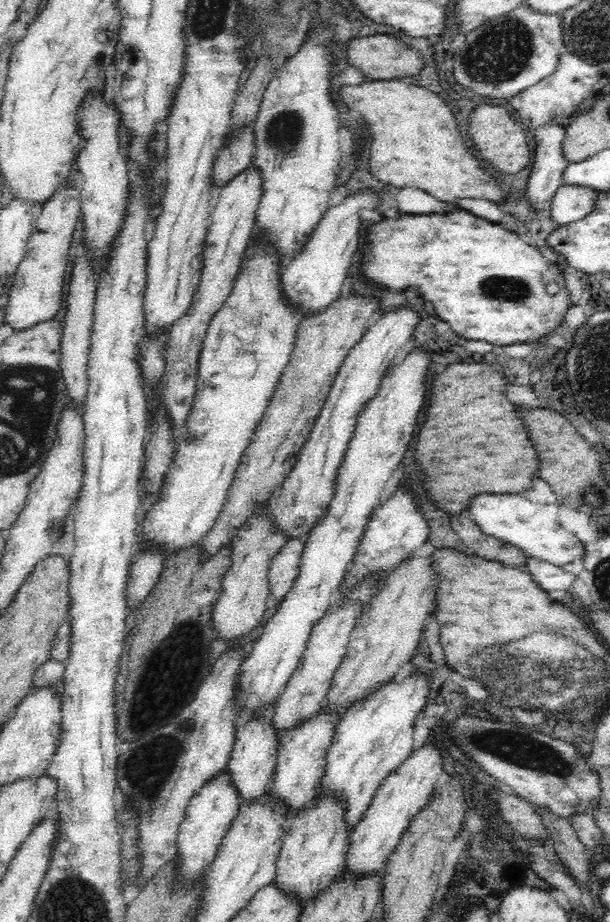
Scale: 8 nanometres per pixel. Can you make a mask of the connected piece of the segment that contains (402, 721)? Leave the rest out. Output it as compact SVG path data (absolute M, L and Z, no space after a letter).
M411 672L396 680L382 681L364 697L354 699L337 721L336 734L328 748L326 772L319 788L334 789L348 803L347 822L352 829L368 808L383 778L408 756L414 740L414 722L428 702L432 684L428 672Z

